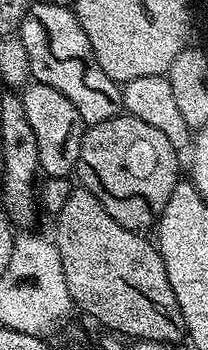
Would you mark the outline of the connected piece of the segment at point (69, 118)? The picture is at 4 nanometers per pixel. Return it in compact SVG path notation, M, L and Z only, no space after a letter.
M32 81L23 88L22 98L26 105L26 121L30 121L30 126L34 128L34 137L38 140L38 161L39 170L48 177L68 177L76 170L76 162L82 149L82 137L86 130L86 124L70 105L58 89L50 89L50 85Z

